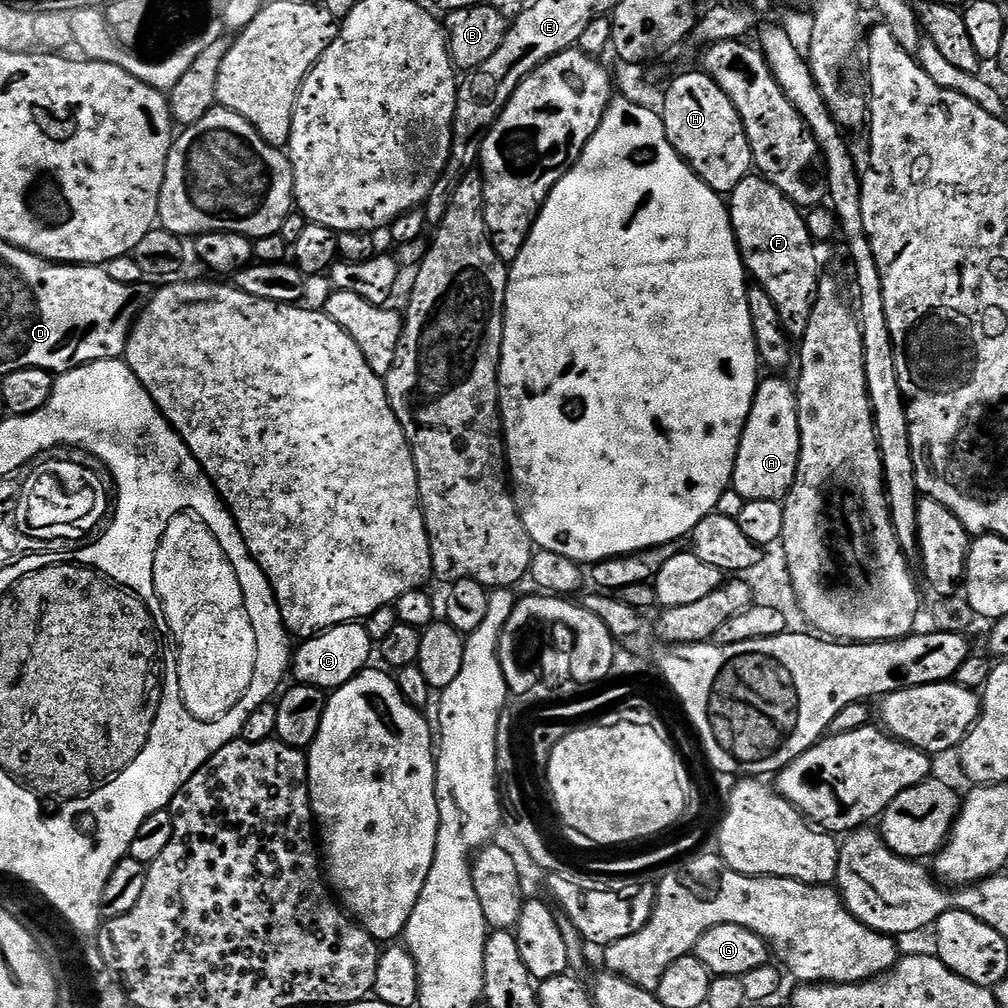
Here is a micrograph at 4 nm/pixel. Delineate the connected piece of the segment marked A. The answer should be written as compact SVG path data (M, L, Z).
M761 379L756 386L754 402L742 430L734 474L730 488L745 502L750 500L779 500L790 490L798 470L798 406L796 390L784 380Z

